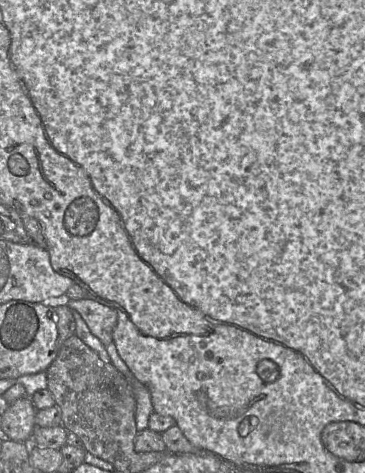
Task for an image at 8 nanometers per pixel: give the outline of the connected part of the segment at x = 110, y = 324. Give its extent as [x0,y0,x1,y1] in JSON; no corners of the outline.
[66,297,117,346]

